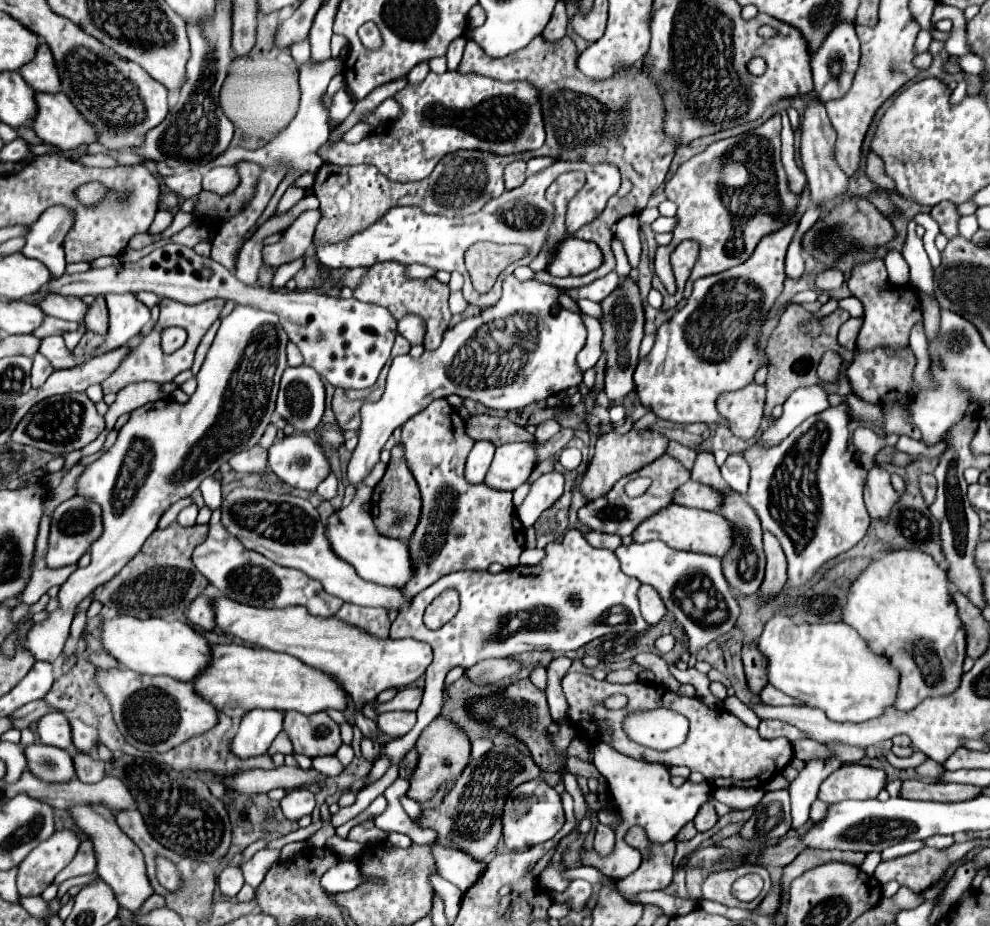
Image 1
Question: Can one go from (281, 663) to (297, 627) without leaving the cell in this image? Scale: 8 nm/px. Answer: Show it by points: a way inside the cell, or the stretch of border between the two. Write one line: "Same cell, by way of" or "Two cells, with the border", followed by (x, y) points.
Two cells, with the border (247, 644), (290, 654), (292, 657), (297, 657), (300, 661), (322, 670)

